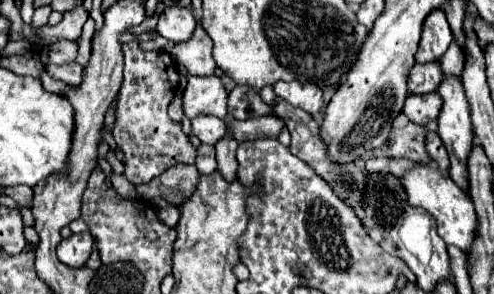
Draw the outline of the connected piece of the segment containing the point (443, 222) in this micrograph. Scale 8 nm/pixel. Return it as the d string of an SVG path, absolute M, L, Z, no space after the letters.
M414 165L402 175L402 187L406 191L406 199L412 207L422 207L436 219L438 235L450 245L466 251L476 237L476 213L472 207L472 199L450 179L448 173L442 173L438 167Z

